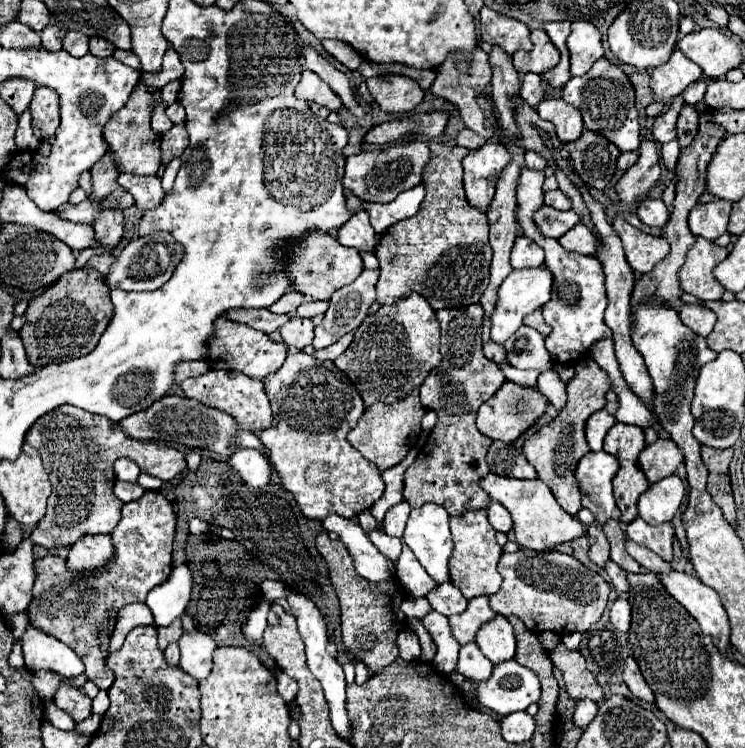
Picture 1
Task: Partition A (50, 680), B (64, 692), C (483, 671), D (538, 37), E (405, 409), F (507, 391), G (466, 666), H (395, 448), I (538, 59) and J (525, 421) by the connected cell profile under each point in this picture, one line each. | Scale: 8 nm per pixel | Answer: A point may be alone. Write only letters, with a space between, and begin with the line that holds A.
A
B
C G
D I
E H
F J

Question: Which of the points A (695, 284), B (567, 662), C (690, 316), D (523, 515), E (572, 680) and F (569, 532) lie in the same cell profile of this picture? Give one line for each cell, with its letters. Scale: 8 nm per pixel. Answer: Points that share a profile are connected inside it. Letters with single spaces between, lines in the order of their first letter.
A
B E
C
D F

